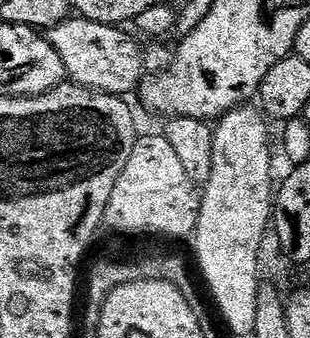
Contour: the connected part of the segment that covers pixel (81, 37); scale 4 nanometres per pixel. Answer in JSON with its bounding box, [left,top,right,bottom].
[46,16,145,97]

